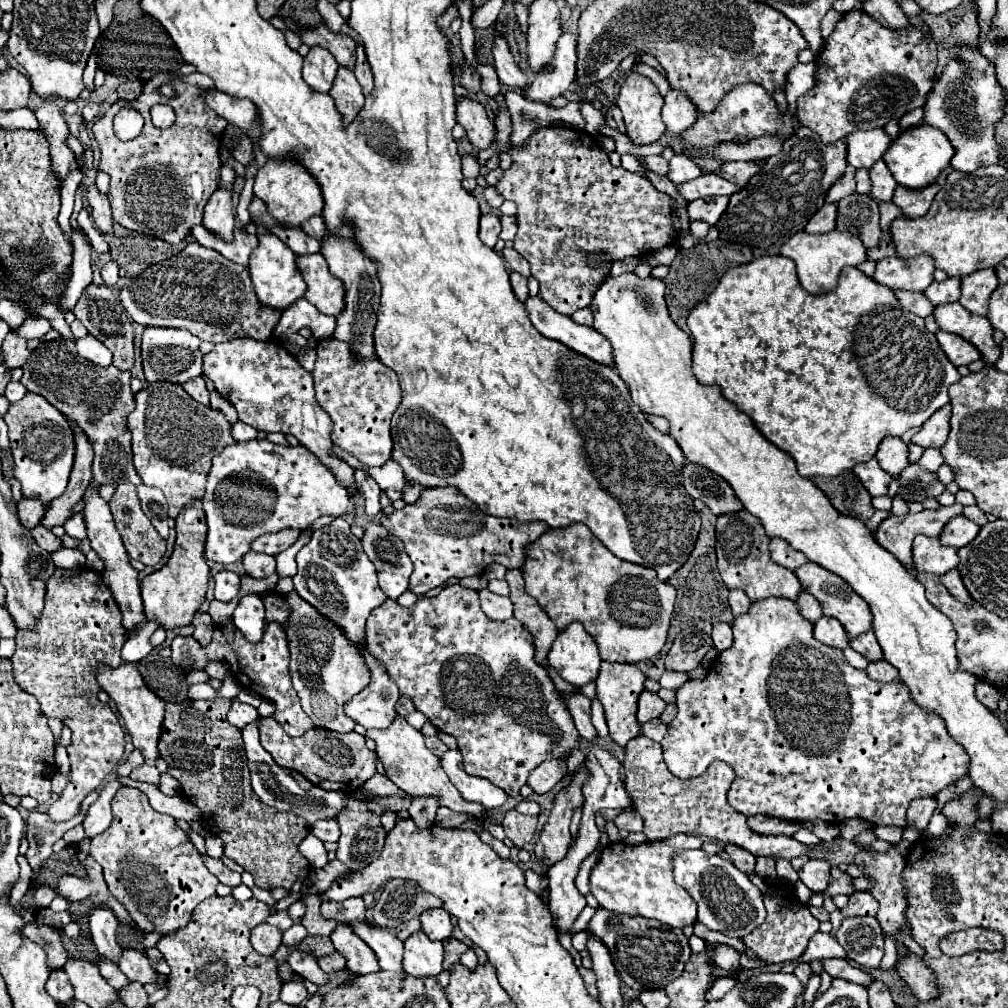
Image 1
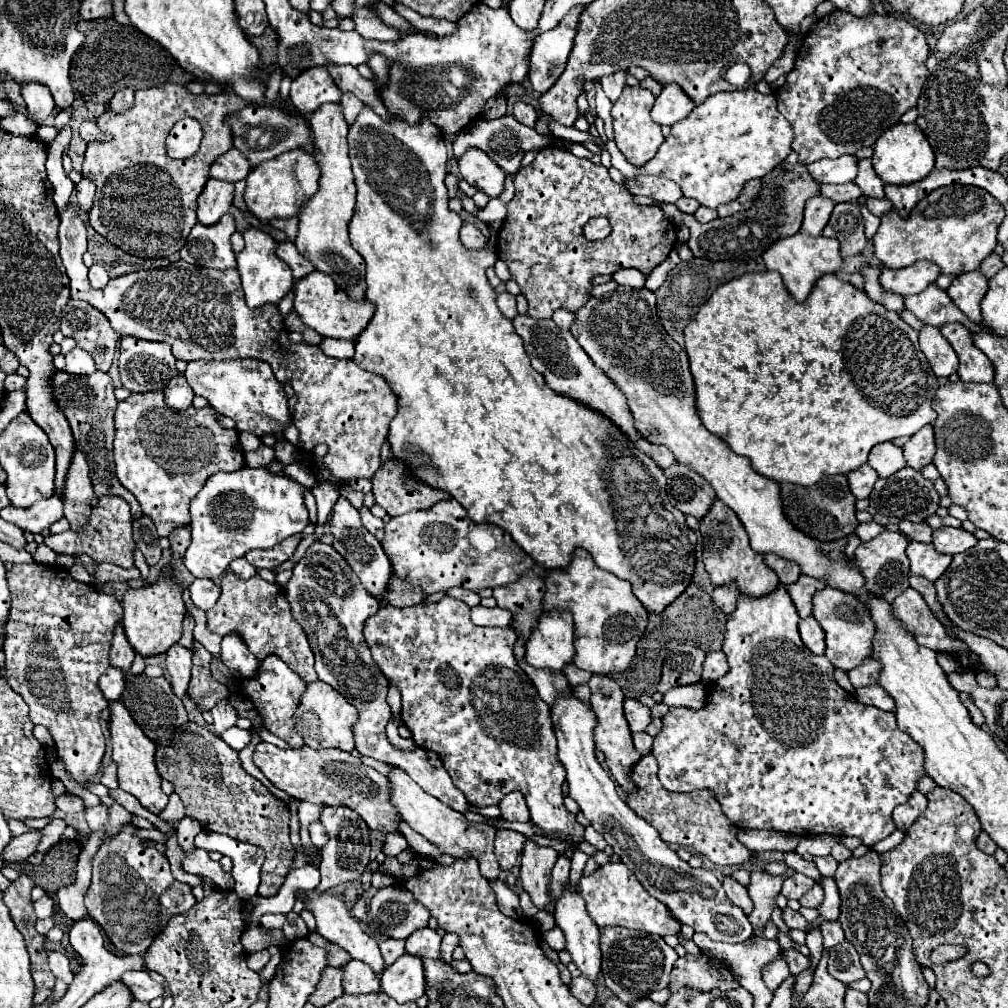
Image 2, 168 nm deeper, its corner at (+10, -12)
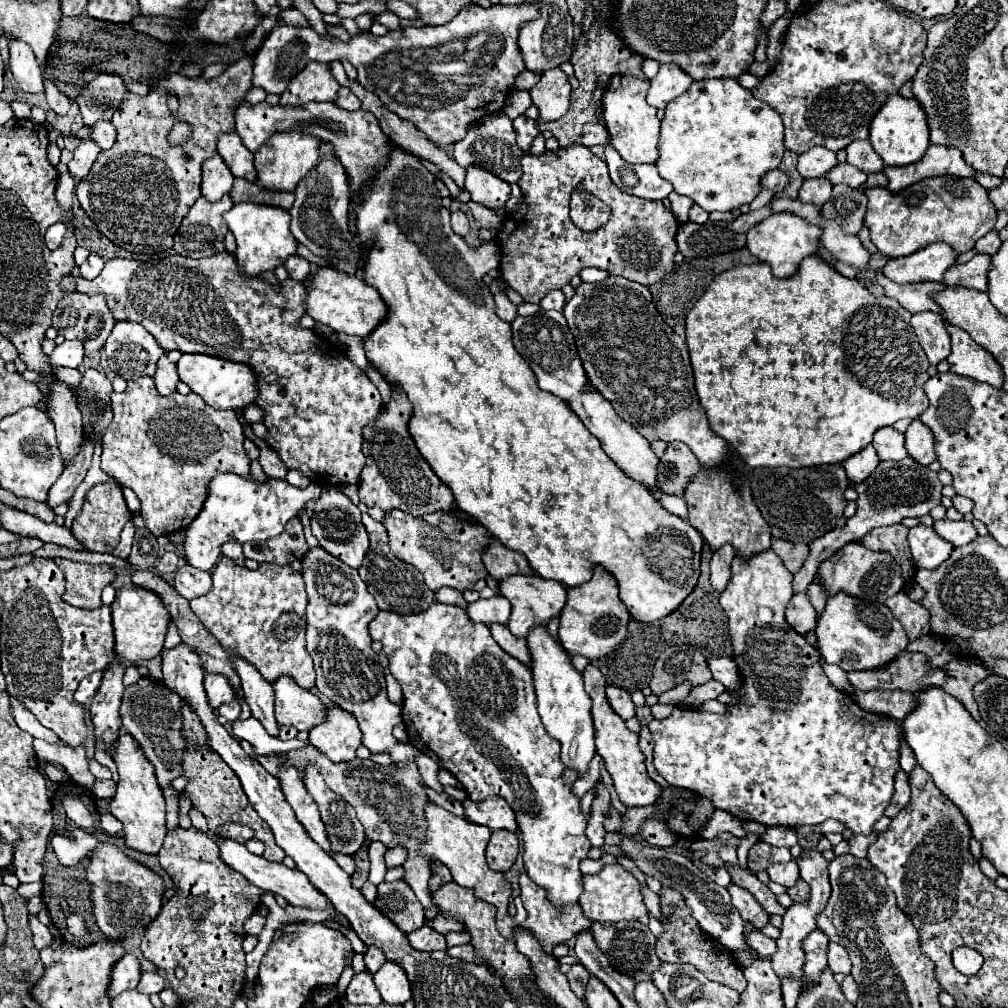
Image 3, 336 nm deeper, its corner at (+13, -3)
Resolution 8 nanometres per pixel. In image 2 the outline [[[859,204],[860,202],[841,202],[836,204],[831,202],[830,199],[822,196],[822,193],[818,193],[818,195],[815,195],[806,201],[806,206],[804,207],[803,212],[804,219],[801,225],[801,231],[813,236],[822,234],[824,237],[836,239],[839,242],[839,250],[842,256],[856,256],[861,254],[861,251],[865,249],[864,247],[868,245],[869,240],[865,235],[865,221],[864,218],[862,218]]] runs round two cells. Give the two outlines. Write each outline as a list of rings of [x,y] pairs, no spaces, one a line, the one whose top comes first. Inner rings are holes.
[[[822,193],[808,199],[804,207],[801,231],[813,236],[820,235],[828,224],[830,214],[832,214],[836,205],[830,199],[822,196]]]
[[[841,202],[834,206],[822,235],[839,242],[842,256],[856,256],[868,245],[865,221],[860,212],[860,202]]]

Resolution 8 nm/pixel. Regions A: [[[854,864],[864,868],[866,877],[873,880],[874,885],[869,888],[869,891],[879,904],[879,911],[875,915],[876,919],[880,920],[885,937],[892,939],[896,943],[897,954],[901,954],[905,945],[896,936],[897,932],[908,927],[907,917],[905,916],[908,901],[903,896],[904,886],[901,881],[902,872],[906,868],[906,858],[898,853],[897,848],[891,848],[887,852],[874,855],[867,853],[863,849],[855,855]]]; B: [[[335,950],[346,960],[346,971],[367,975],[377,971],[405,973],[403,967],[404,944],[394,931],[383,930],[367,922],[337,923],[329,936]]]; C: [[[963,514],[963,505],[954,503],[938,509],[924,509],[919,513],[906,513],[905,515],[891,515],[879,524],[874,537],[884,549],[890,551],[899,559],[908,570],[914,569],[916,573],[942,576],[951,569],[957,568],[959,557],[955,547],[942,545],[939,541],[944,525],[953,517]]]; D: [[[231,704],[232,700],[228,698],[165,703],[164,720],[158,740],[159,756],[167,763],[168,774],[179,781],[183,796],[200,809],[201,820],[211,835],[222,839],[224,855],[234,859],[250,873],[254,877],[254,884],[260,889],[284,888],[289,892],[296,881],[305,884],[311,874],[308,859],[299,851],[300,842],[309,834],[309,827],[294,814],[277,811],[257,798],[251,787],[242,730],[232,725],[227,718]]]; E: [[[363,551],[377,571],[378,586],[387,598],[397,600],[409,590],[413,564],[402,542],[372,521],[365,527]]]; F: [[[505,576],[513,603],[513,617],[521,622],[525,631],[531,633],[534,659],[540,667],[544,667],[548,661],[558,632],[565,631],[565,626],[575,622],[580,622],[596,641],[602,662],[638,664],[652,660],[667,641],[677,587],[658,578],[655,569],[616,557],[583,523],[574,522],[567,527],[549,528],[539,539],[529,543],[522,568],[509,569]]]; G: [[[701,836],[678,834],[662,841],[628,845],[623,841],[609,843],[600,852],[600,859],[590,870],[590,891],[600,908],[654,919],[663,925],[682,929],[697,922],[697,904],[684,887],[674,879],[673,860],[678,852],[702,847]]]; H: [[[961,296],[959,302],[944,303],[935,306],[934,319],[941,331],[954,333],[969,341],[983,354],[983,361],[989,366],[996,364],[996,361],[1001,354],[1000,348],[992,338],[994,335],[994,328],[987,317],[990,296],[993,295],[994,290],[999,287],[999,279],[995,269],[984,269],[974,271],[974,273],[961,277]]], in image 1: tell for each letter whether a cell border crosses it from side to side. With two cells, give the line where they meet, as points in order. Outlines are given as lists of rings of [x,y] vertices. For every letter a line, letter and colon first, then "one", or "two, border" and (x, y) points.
A: one
B: two, border (349, 924), (355, 934), (375, 955), (381, 970)
C: two, border (938, 538), (921, 533), (918, 533), (913, 538), (910, 559), (913, 568)
D: one
E: one
F: two, border (521, 569), (524, 590), (537, 602), (558, 631)
G: one
H: two, border (958, 302), (974, 314), (986, 316)

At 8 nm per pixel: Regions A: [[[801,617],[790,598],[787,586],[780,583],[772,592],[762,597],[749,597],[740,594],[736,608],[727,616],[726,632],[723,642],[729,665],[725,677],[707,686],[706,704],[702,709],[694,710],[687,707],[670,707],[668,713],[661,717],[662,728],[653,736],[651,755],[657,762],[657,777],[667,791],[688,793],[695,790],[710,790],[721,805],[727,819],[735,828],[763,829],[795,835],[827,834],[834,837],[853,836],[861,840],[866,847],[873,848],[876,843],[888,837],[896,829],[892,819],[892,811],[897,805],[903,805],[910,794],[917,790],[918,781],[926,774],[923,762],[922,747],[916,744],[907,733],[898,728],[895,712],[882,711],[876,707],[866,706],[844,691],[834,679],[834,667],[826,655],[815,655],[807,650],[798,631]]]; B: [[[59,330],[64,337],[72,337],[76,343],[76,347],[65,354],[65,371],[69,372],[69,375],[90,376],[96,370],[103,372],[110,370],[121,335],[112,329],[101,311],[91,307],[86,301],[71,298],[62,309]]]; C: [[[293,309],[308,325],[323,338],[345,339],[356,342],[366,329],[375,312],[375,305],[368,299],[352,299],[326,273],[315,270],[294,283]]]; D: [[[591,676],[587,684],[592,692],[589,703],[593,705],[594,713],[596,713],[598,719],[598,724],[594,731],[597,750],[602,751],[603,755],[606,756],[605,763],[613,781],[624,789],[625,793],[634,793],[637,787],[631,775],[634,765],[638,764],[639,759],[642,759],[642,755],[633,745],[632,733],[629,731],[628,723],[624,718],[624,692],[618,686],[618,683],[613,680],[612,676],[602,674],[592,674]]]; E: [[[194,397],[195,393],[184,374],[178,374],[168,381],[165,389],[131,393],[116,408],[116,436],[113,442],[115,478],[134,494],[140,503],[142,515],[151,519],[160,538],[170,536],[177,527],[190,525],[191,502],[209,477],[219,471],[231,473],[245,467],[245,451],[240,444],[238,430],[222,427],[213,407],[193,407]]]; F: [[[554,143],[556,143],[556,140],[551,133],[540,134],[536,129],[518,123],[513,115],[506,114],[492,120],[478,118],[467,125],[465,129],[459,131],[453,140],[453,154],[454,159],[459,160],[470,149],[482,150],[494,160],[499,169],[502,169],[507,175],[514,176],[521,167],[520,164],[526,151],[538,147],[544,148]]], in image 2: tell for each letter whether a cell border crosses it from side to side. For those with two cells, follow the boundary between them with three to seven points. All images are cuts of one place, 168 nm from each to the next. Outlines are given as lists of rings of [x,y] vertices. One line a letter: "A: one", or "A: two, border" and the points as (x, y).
A: one
B: two, border (76, 346), (79, 346), (91, 356), (96, 369)
C: one
D: one
E: two, border (163, 390), (162, 398), (168, 406), (175, 409), (191, 406)
F: one

